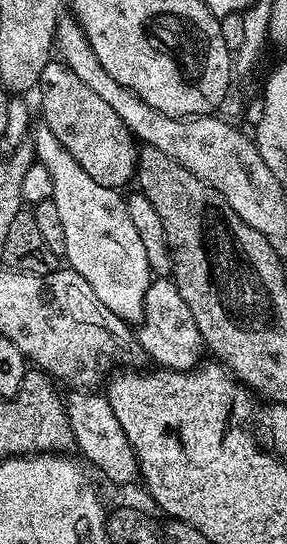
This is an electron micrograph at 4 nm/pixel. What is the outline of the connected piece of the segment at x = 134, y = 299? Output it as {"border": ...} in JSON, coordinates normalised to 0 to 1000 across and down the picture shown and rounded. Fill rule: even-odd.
{"border":[[[146,230],[125,233],[115,241],[122,290],[181,322],[178,364],[213,392],[213,408],[226,412],[220,469],[230,489],[282,502],[282,509],[324,524],[324,539],[338,539],[338,546],[352,546],[408,583],[460,597],[481,596],[498,585],[505,539],[533,507],[491,436],[449,399],[439,364],[404,346],[338,340],[338,333],[324,333],[268,296],[254,296],[226,267],[185,252],[185,237]]]}

